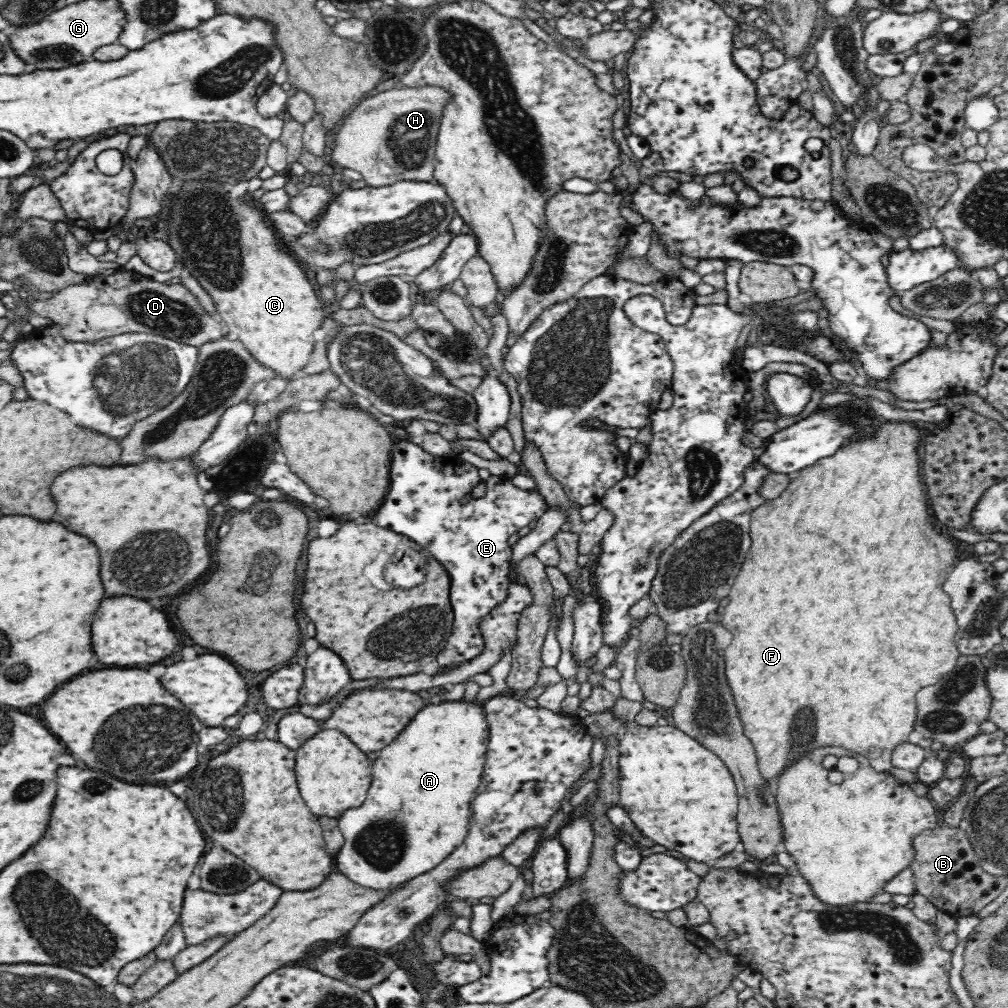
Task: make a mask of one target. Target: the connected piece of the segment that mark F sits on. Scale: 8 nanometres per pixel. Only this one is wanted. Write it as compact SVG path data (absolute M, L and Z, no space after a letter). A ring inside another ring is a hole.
M889 421L888 424L882 424L880 430L872 436L872 438L864 438L850 442L840 448L834 456L830 458L824 458L816 462L814 466L810 466L807 469L802 469L798 474L792 475L792 480L789 482L787 489L778 497L769 501L766 501L764 505L759 506L756 510L751 512L751 522L749 527L749 535L751 536L751 547L744 559L740 572L737 574L736 580L730 589L730 604L724 607L724 614L722 619L718 622L724 629L732 632L732 644L728 646L726 650L726 678L728 678L728 686L732 688L732 694L734 694L734 700L736 700L736 708L738 708L738 714L740 714L740 722L744 722L744 734L750 738L750 742L754 744L756 748L756 754L758 754L758 766L760 766L760 772L764 774L764 778L768 782L776 780L781 775L781 770L793 765L792 762L796 762L796 758L802 758L804 754L808 754L808 750L816 750L820 746L840 746L840 748L846 748L846 750L854 750L855 754L864 755L868 762L872 765L872 768L876 772L883 773L889 772L893 767L891 763L893 750L900 746L902 743L909 741L908 736L910 732L915 730L915 720L917 719L917 702L916 695L920 689L924 687L934 685L936 682L946 676L950 670L954 669L957 665L960 651L956 648L955 636L958 630L958 624L956 624L956 618L950 610L950 598L948 594L944 594L942 590L942 584L944 584L944 576L948 574L948 570L951 570L952 562L956 560L956 545L952 543L954 541L950 536L947 536L943 531L938 534L930 522L930 508L926 504L927 497L924 497L924 484L921 474L921 445L922 436L925 428L915 422L902 422L902 421ZM812 560L838 560L838 566L818 566L816 562Z

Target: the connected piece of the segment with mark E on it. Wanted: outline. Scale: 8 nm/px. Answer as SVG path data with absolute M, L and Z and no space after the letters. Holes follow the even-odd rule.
M399 441L391 453L388 498L374 516L378 526L408 536L426 548L447 570L451 578L449 599L453 610L453 627L445 647L436 658L442 668L452 668L460 662L470 661L484 650L484 637L478 629L478 622L506 598L508 584L511 584L511 578L516 572L512 558L513 549L508 545L508 538L522 528L528 527L531 522L538 522L549 508L545 496L540 494L537 487L523 490L516 487L510 478L500 475L490 475L485 482L481 482L478 469L464 462L457 452L434 456L412 441ZM479 483L484 484L486 494L481 498L473 498L470 490Z

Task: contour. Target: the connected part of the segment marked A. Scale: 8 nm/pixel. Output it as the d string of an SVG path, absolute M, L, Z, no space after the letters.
M444 700L438 703L430 702L426 706L422 706L422 710L416 714L416 718L406 726L404 732L400 732L400 736L394 739L392 744L388 744L384 750L380 750L378 760L372 764L372 786L368 790L368 798L360 808L354 810L346 810L340 816L340 832L344 834L344 842L341 849L338 851L335 866L340 866L340 872L344 876L348 876L356 885L366 886L368 888L394 888L396 884L402 884L418 874L424 874L432 868L436 868L448 854L452 854L457 846L462 844L463 840L468 835L470 824L470 802L474 798L478 785L481 783L481 778L484 772L485 762L487 759L487 750L489 743L489 724L486 720L486 711L482 704L474 700Z

